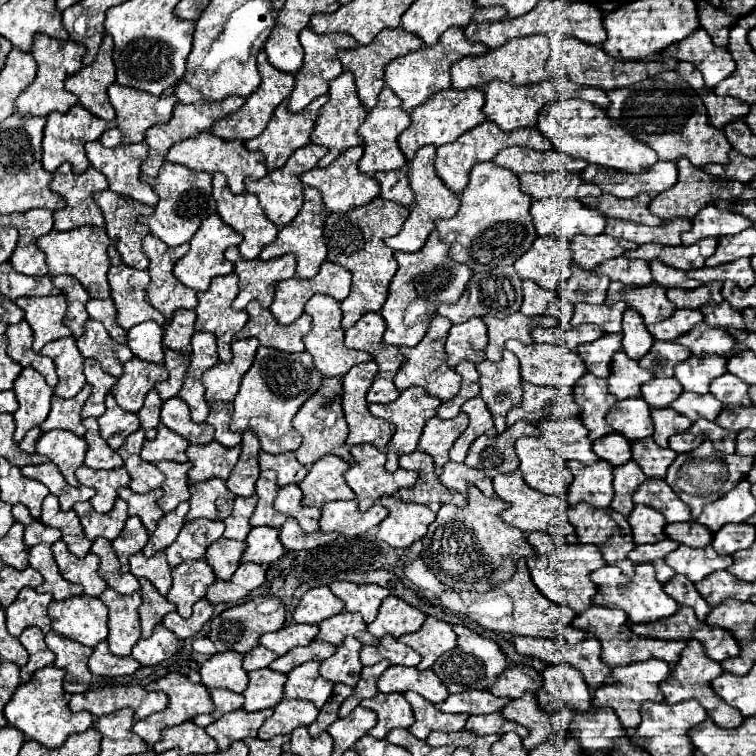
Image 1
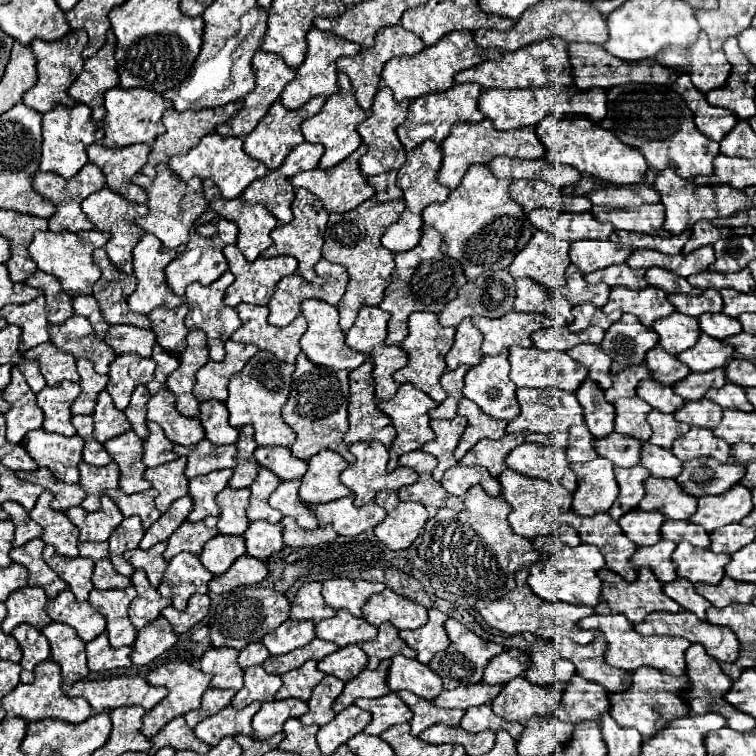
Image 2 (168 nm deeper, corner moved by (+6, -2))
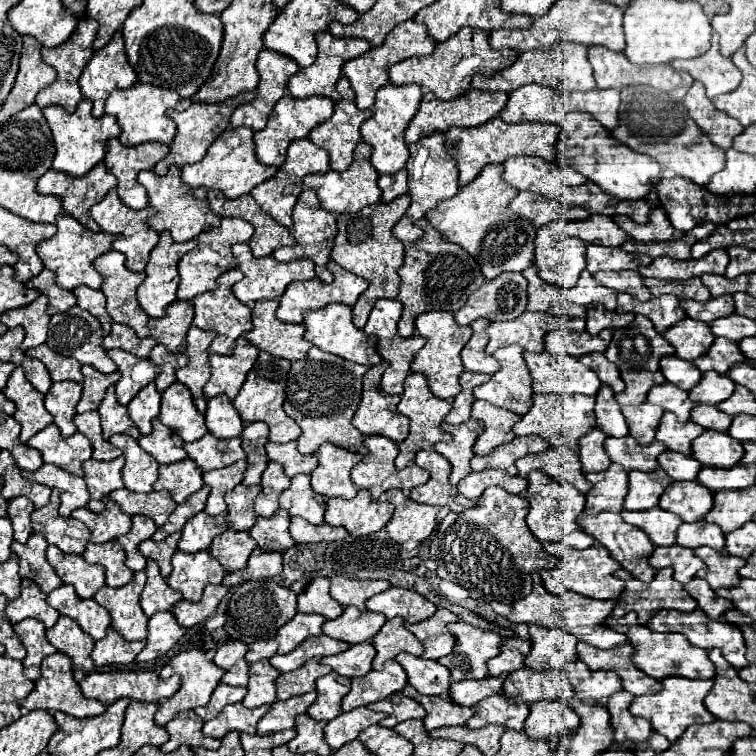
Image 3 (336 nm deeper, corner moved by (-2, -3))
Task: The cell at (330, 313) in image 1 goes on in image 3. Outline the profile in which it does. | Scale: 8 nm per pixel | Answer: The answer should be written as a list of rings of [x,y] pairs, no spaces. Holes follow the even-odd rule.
[[[330,303],[324,309],[304,313],[304,325],[306,325],[304,339],[308,339],[312,345],[316,345],[318,349],[322,349],[326,353],[334,353],[334,355],[338,355],[342,359],[362,363],[362,365],[368,365],[368,367],[382,361],[372,337],[368,337],[366,333],[362,333],[360,329],[354,327],[352,309],[348,305],[344,305],[344,303]]]

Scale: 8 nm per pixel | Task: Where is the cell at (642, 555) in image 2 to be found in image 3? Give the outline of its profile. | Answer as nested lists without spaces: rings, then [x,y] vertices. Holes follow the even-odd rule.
[[[672,545],[672,547],[656,547],[652,557],[650,557],[650,565],[654,569],[662,569],[662,567],[672,567],[674,569],[674,579],[680,583],[688,583],[696,577],[696,573],[700,569],[704,569],[704,563],[694,555],[692,549],[680,547],[680,545]]]

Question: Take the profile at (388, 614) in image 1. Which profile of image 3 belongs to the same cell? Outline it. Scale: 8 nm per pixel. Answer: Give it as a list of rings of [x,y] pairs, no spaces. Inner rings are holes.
[[[388,587],[388,591],[382,591],[380,595],[372,595],[372,599],[368,599],[366,603],[366,609],[376,613],[388,611],[384,613],[388,619],[402,617],[408,623],[418,623],[434,615],[436,605],[412,589]]]

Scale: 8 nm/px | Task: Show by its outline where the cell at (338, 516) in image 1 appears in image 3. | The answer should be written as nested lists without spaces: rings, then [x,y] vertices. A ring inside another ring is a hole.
[[[360,489],[358,495],[350,501],[332,497],[326,501],[326,515],[324,521],[332,525],[346,527],[348,533],[360,537],[380,531],[392,517],[392,503],[390,501],[372,501],[368,489]]]

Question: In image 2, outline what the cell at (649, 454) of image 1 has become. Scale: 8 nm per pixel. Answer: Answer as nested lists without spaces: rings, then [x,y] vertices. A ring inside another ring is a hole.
[[[644,444],[640,450],[640,464],[650,470],[654,478],[676,478],[682,472],[682,462],[666,448]]]

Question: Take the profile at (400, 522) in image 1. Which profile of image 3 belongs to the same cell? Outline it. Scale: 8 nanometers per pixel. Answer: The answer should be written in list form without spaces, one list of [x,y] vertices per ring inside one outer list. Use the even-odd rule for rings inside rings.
[[[400,489],[386,491],[386,497],[396,507],[392,519],[386,525],[388,535],[396,543],[404,543],[408,539],[424,541],[434,531],[434,527],[436,527],[436,513],[438,513],[436,507],[414,503]]]

